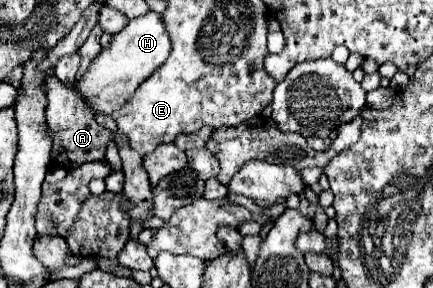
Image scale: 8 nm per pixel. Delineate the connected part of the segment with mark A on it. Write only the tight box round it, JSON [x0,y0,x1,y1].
[44,74,112,170]

